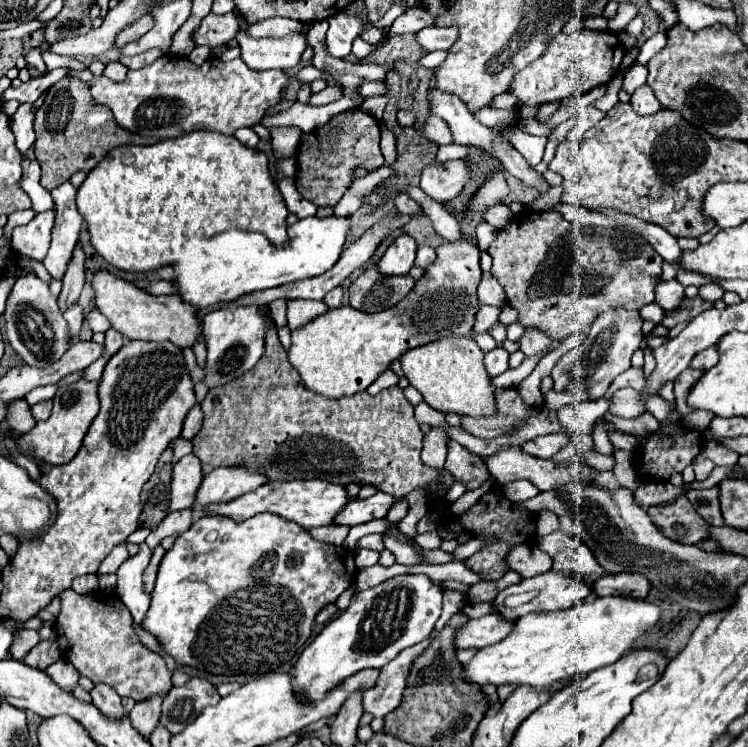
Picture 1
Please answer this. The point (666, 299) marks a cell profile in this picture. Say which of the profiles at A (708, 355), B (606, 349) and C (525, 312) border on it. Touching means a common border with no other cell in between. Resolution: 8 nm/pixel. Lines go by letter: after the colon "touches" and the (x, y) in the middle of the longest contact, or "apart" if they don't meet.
A: apart
B: apart
C: touches (653, 289)

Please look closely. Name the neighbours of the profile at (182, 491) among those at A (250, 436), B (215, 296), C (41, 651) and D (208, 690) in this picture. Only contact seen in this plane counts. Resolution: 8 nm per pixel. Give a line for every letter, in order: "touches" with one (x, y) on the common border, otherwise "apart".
A: touches (200, 462)
B: apart
C: apart
D: apart

